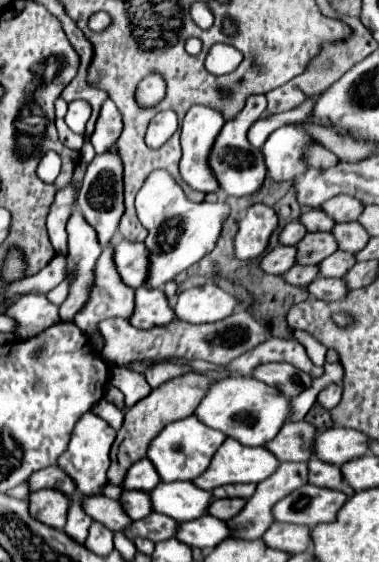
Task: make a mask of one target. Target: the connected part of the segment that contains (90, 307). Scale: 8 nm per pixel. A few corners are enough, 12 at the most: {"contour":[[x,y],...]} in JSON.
{"contour":[[111,246],[95,266],[89,300],[75,324],[89,338],[97,322],[133,314],[135,290],[113,266]]}

